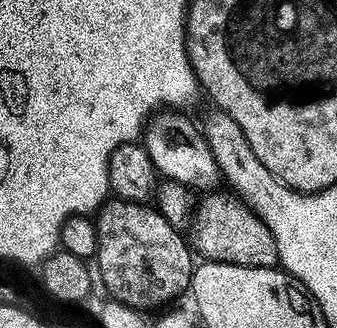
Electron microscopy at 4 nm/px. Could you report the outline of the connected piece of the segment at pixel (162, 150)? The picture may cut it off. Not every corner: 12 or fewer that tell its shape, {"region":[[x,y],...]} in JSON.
{"region":[[184,111],[149,117],[142,144],[161,178],[221,184],[201,126]]}

